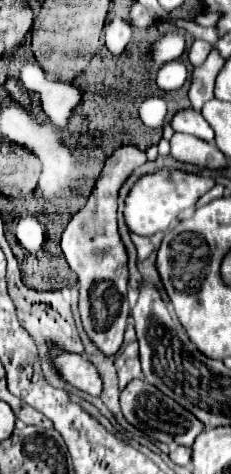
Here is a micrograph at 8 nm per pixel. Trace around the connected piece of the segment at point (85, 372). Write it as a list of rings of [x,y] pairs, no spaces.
[[[52,348],[54,362],[58,364],[58,374],[70,382],[74,388],[90,394],[100,396],[102,394],[102,376],[98,374],[96,366],[86,360],[86,356],[74,356],[66,352],[58,352],[58,348]]]

